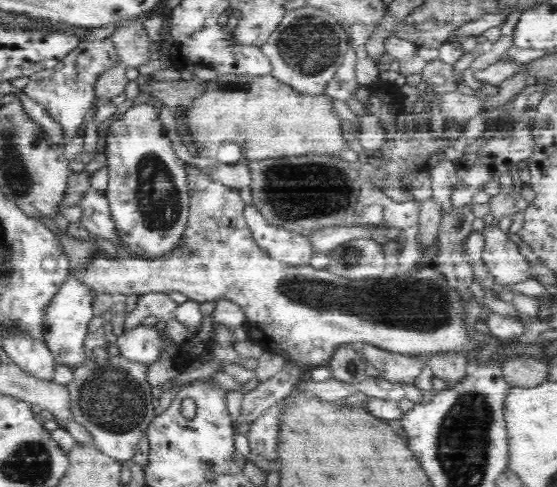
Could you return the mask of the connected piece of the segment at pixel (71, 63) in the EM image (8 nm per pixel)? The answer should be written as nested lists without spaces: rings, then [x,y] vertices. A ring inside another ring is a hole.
[[[112,37],[79,41],[78,46],[72,49],[56,67],[33,73],[23,92],[32,101],[40,103],[54,117],[54,120],[63,126],[67,143],[77,136],[86,113],[96,99],[95,87],[99,77],[118,64],[121,64],[120,55]]]

